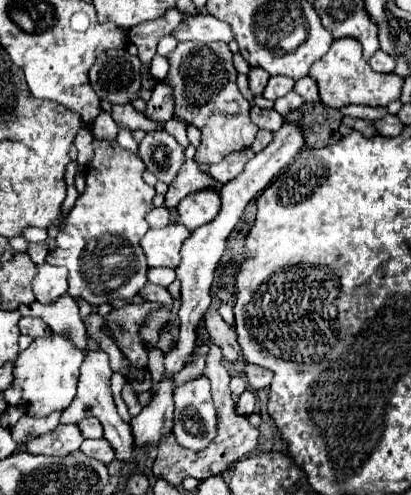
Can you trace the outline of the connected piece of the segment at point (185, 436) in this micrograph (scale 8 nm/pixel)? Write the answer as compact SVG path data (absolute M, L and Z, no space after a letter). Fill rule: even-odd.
M201 375L195 381L175 389L175 427L173 435L185 449L201 451L217 435L217 409L209 391L209 379Z

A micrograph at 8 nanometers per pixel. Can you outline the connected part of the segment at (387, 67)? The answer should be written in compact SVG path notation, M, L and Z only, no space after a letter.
M381 49L369 59L369 65L371 65L371 69L375 69L379 73L391 73L395 69L395 61Z

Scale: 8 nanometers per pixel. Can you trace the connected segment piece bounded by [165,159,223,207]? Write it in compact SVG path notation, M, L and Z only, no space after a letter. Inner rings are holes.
M189 159L183 163L177 179L169 185L169 191L165 195L165 207L175 207L183 197L195 193L195 191L201 191L201 189L217 189L221 191L221 183L217 183L211 175L203 173L199 169L199 165Z

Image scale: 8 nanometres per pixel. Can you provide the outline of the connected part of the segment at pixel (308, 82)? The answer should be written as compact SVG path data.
M303 77L295 83L295 91L305 99L305 101L319 101L317 93L317 83L311 77Z

